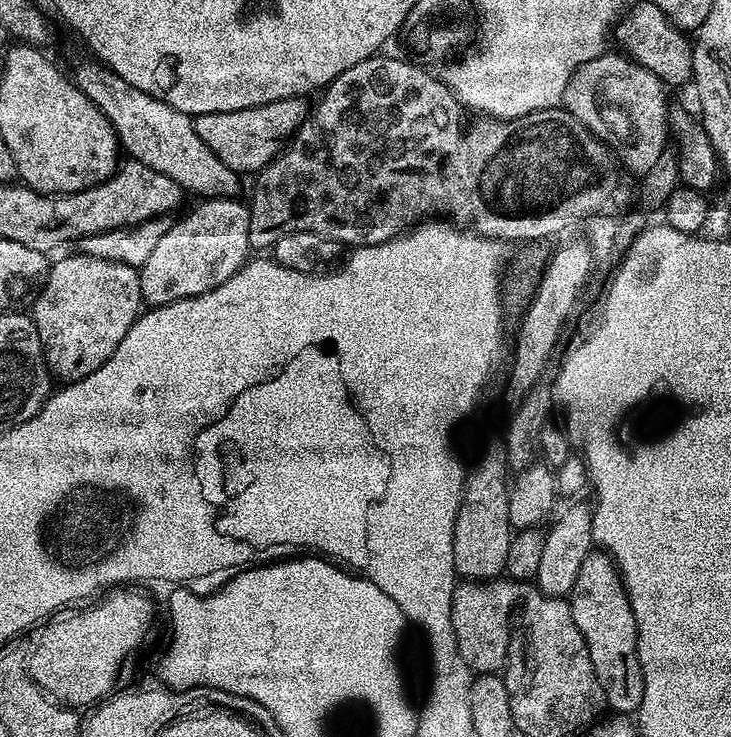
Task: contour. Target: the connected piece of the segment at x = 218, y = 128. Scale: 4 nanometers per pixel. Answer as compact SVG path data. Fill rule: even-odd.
M295 96L246 110L202 114L193 119L192 125L198 138L202 138L202 142L206 142L210 150L214 150L216 157L231 172L256 174L275 156L280 155L286 141L302 126L302 122L308 117L310 111L308 102L307 99Z

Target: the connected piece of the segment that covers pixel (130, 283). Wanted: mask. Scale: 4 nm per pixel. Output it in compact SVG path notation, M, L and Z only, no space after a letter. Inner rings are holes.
M75 255L51 261L44 289L30 305L48 371L60 382L81 380L101 368L118 350L142 311L142 286L137 269L106 258Z

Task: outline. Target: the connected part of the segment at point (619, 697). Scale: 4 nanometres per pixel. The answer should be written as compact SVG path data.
M596 550L584 559L570 593L570 603L574 622L590 650L590 662L594 662L594 674L604 691L607 707L612 707L616 714L635 713L642 702L644 679L636 645L634 610L616 564L607 552Z

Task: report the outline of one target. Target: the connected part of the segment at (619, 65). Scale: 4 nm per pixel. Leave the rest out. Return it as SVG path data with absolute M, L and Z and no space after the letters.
M605 54L594 58L590 62L586 62L574 75L570 78L570 82L566 86L564 91L564 98L562 101L563 107L574 117L578 122L582 122L582 126L586 126L593 134L601 140L602 143L608 145L613 152L616 153L621 165L629 173L635 174L637 177L643 178L650 170L650 166L654 166L654 162L658 162L658 158L662 158L662 154L669 147L668 145L668 124L670 128L670 112L668 116L668 93L669 89L666 87L663 80L652 73L646 66L640 65L638 62L631 60L624 54L617 54L618 56L611 56L611 54Z

